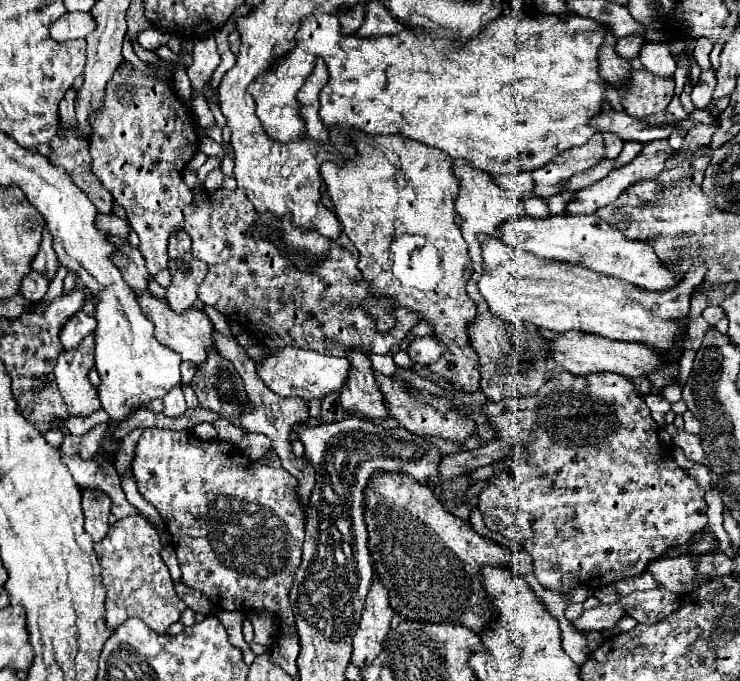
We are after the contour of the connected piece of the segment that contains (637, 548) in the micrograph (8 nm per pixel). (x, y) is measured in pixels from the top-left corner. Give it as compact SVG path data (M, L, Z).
M559 372L559 374L553 374L549 376L549 380L539 388L539 392L535 396L529 396L529 398L507 398L507 400L501 400L501 402L487 402L479 408L475 408L473 412L461 408L457 404L455 398L449 398L449 396L433 396L425 390L417 390L413 388L407 380L403 380L401 376L391 376L391 380L395 380L395 388L403 386L403 390L411 392L415 398L419 398L421 404L429 404L433 408L437 408L441 414L445 412L455 412L455 414L463 414L463 416L469 416L473 418L475 414L483 414L487 418L487 422L491 424L493 432L495 432L495 438L505 442L507 446L513 446L513 438L519 438L523 440L523 448L517 450L517 454L513 456L507 456L507 458L501 458L501 460L495 460L493 462L493 470L495 474L489 478L487 486L479 492L477 496L477 508L483 516L483 522L489 530L493 532L499 532L501 536L513 540L513 542L519 542L523 544L523 548L531 554L533 558L533 566L535 566L535 576L537 580L547 588L547 590L553 590L553 592L569 592L573 588L579 588L579 586L589 586L589 588L601 588L601 586L607 586L611 582L617 582L617 580L623 580L623 578L631 578L631 576L639 576L647 570L647 564L653 562L655 558L663 556L669 548L675 548L675 546L683 546L691 540L693 534L697 534L699 530L703 530L707 526L707 502L705 502L705 490L683 470L677 466L675 458L673 458L673 452L671 448L663 446L659 436L657 436L657 424L655 420L651 418L651 412L647 408L647 404L643 402L641 396L635 394L635 386L631 380L627 380L625 376L619 376L619 374L591 374L591 376L571 376L569 372Z

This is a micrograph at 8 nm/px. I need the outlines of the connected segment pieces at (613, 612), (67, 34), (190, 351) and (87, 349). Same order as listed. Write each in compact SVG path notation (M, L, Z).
M601 604L593 610L585 610L583 616L579 620L575 620L573 624L577 626L577 630L587 632L587 630L609 630L615 628L619 624L619 620L625 616L625 610L621 604Z
M67 12L51 24L51 38L57 42L85 38L95 30L95 18L89 12Z
M137 292L137 300L139 300L139 306L143 310L143 314L155 324L155 332L153 336L167 348L175 350L183 360L189 360L193 364L201 364L205 362L205 356L207 356L207 350L213 348L213 324L211 320L197 308L189 308L181 314L177 312L171 312L169 304L165 300L159 300L155 298L151 292Z
M93 334L85 336L83 344L79 344L79 348L63 350L59 354L59 360L55 364L55 380L57 380L57 386L59 386L61 394L63 394L63 400L67 404L69 416L89 416L89 414L93 414L93 412L97 412L101 408L97 390L91 386L91 382L87 378L93 364L95 364L95 340L93 340Z

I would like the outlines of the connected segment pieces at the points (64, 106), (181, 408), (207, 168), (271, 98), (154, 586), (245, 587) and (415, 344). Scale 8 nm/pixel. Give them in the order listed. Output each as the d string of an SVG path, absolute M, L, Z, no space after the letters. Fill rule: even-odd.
M73 88L67 90L67 96L63 96L63 100L59 102L59 116L63 126L75 126L75 102L77 102L77 92Z
M175 386L175 388L163 398L163 414L177 418L177 416L185 414L185 410L187 410L187 404L185 404L181 386Z
M209 156L207 158L207 162L197 170L197 176L199 176L199 180L203 182L205 180L205 176L211 172L211 170L215 170L215 168L219 168L221 166L221 158L219 156Z
M531 10L524 11L524 16L520 20L515 20L511 16L499 16L493 22L487 24L485 30L479 32L477 38L471 38L469 42L459 44L457 42L445 42L445 52L437 50L437 42L433 40L431 34L425 32L411 32L411 30L403 30L397 36L371 36L371 38L357 38L357 36L343 36L339 22L313 22L313 32L301 32L297 36L297 48L287 54L285 58L281 58L279 62L275 62L275 68L271 66L269 72L265 72L263 76L259 76L255 80L255 84L251 86L251 92L255 96L257 102L257 116L261 118L261 124L265 128L265 132L281 142L289 142L289 140L297 140L303 138L303 120L299 118L299 102L297 102L297 92L303 86L303 82L307 80L307 76L311 74L313 66L315 66L315 58L321 56L327 64L329 70L329 82L323 86L323 90L319 92L319 116L321 120L329 126L329 134L331 134L331 144L337 148L339 154L343 156L353 156L351 144L347 142L347 132L349 128L357 128L363 130L365 134L401 134L403 138L411 138L417 140L421 144L439 148L443 152L447 152L453 160L457 158L465 158L469 160L475 168L481 168L483 172L489 172L491 176L499 176L499 174L511 174L517 170L535 170L541 168L543 164L547 164L549 160L553 160L557 154L561 154L563 150L571 148L571 146L581 146L585 144L595 132L597 128L589 126L591 118L601 114L601 104L603 100L607 100L605 94L605 84L599 76L599 48L603 44L605 38L605 26L599 24L597 20L591 18L583 18L577 14L563 14L561 16L553 14L543 14Z
M127 516L123 520L117 520L109 528L107 536L95 544L95 554L103 568L103 586L107 592L105 620L111 630L115 630L127 618L137 616L151 630L163 634L173 622L179 620L179 616L187 608L183 600L175 594L171 574L163 564L159 552L159 534L143 516Z
M145 428L135 446L133 478L141 496L159 510L173 536L183 584L203 592L223 610L269 610L279 616L283 632L295 632L289 590L295 580L295 570L301 564L305 516L299 496L293 490L297 480L281 468L275 450L269 450L267 456L271 458L271 464L263 466L261 460L249 460L223 440L203 442L193 432Z
M435 336L413 338L407 348L409 358L421 366L433 364L435 360L439 360L439 356L443 356L443 352L445 352L445 348L443 348L443 344L439 344L439 340L435 340Z

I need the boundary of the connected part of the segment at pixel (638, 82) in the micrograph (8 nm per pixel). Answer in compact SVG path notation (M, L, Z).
M633 70L631 84L623 90L621 104L633 118L645 118L663 112L673 98L673 80L651 76L647 70Z

